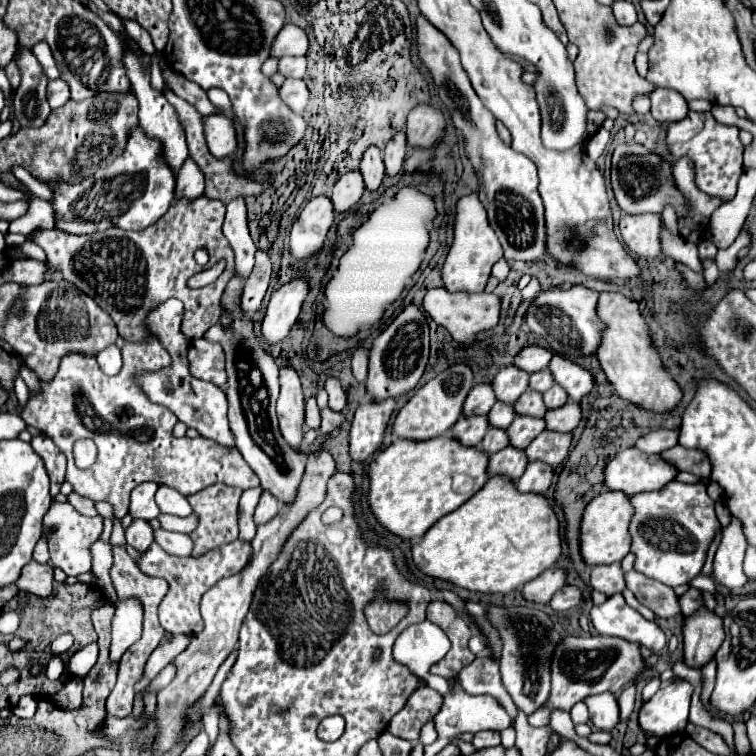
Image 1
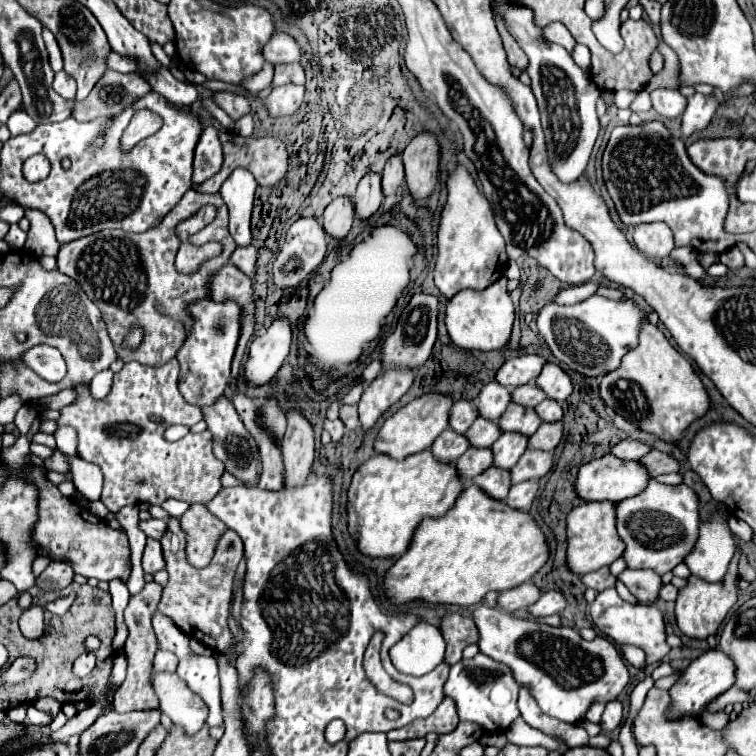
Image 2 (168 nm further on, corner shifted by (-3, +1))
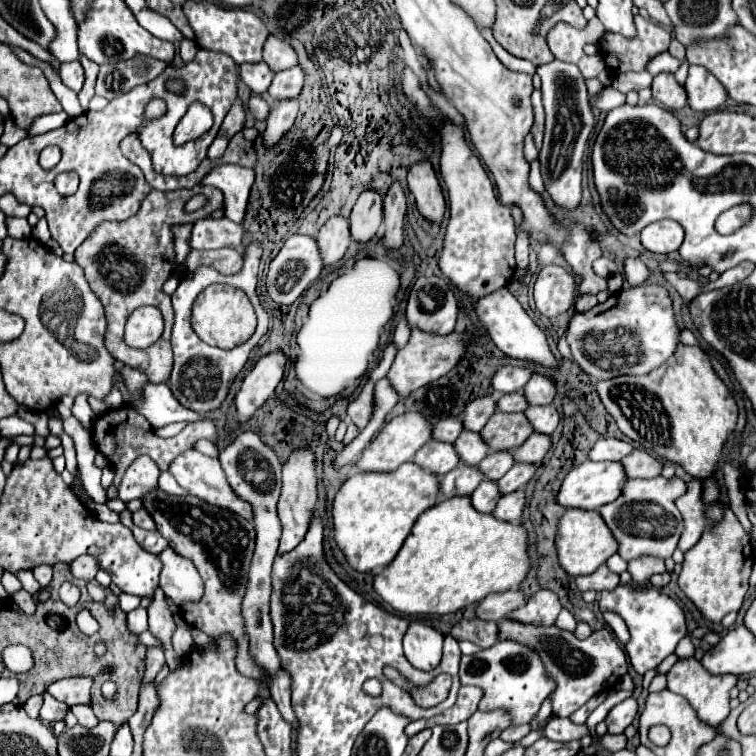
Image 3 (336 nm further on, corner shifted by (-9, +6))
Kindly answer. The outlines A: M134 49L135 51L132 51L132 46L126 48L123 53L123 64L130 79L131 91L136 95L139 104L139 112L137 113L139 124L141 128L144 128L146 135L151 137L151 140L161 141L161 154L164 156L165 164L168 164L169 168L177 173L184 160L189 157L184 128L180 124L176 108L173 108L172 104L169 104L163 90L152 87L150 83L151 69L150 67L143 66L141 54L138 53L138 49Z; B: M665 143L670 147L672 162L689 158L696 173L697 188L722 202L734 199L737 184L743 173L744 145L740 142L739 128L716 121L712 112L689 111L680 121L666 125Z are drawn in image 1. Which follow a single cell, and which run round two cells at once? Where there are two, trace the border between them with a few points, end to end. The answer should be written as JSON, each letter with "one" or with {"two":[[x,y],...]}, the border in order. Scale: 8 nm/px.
{"A":"one","B":"one"}

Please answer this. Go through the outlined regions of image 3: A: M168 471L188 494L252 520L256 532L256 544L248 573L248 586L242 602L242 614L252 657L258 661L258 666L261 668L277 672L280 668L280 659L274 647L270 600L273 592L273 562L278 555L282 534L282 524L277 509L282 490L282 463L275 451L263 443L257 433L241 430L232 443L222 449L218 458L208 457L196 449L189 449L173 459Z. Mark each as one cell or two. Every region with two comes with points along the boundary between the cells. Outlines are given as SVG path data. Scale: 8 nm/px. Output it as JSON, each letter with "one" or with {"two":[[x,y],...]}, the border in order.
{"A":{"two":[[218,458],[217,460],[230,488],[249,505],[252,519]]}}

